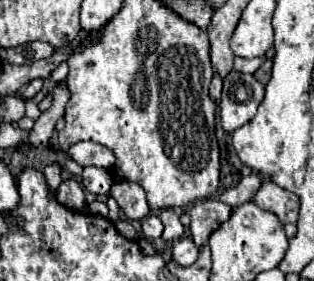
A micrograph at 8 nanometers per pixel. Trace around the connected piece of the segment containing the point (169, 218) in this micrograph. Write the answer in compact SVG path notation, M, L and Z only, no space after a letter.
M164 209L160 213L160 219L164 223L164 233L162 233L162 239L164 241L174 241L174 239L180 239L182 233L184 233L184 227L178 219L178 213L174 213L172 209Z

